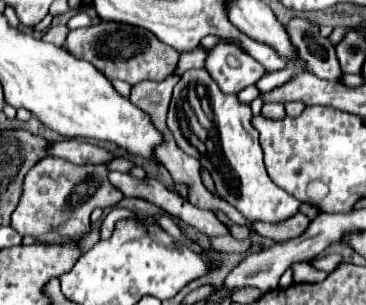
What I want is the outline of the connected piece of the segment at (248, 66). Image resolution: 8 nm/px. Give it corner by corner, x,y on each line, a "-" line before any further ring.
226,40
218,42
208,52
206,70
224,94
238,94
264,74
260,62
244,54
240,48
228,44

